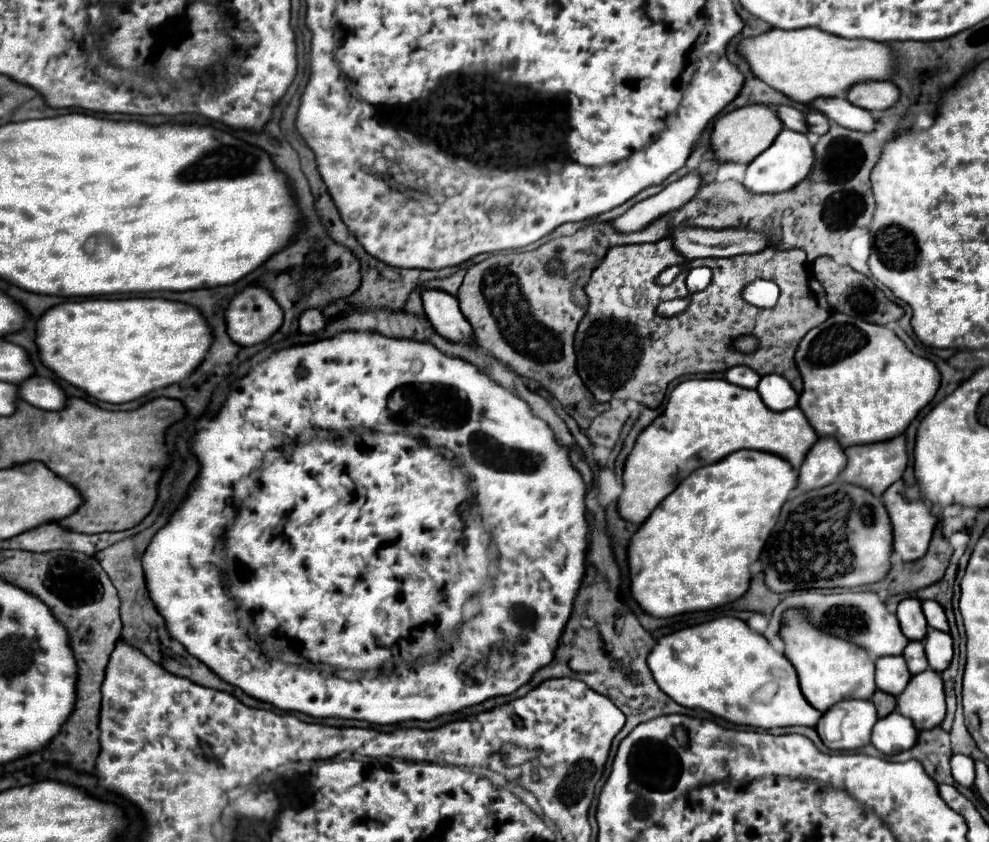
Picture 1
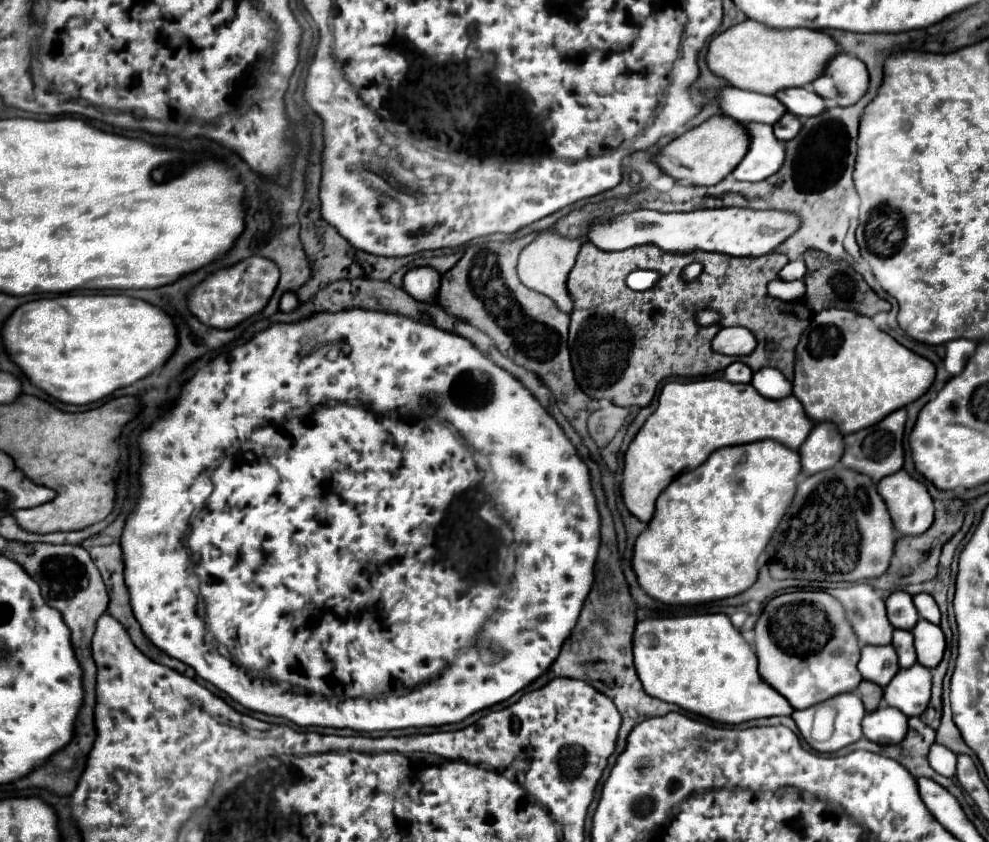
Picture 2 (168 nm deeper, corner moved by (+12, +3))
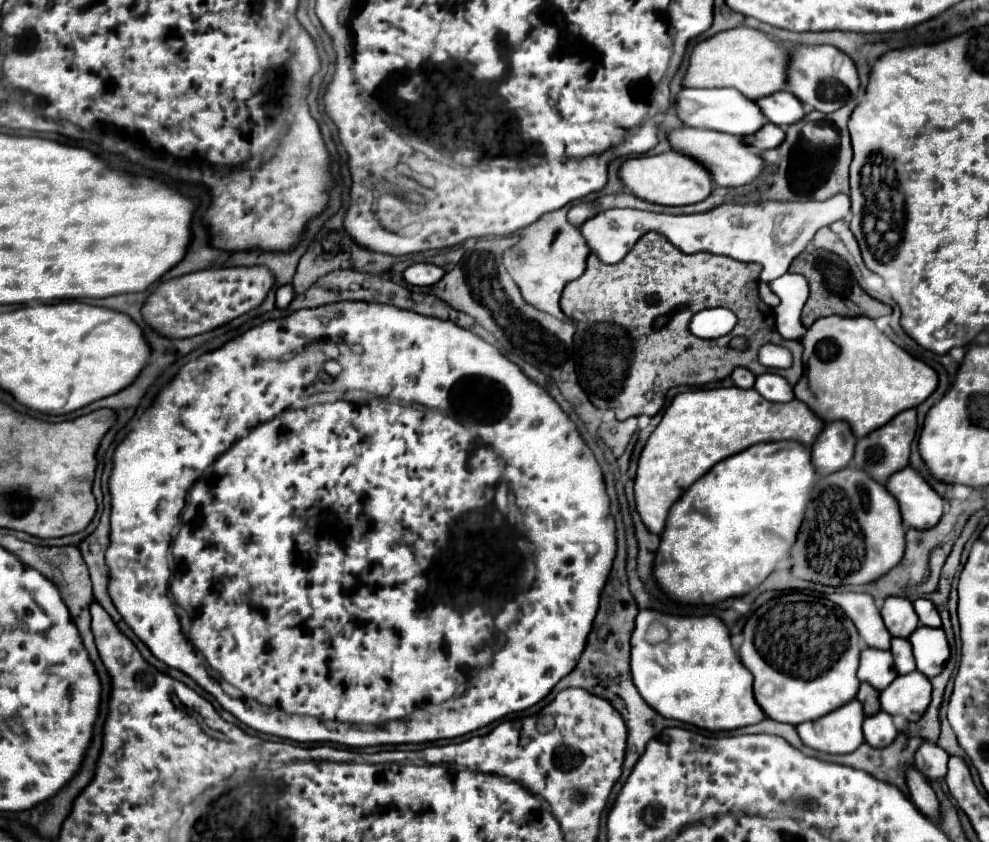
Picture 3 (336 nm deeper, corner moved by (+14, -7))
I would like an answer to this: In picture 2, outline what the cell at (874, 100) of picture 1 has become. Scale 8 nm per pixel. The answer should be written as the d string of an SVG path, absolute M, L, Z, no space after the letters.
M837 53L827 63L823 75L811 83L813 91L819 97L839 107L847 107L859 101L865 95L867 85L869 75L863 61L859 61L849 53Z

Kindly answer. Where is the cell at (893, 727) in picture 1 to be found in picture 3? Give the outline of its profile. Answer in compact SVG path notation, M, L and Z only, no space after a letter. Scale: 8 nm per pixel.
M885 711L867 717L863 723L863 735L871 747L887 747L897 737L897 727L893 725L893 717L887 715Z

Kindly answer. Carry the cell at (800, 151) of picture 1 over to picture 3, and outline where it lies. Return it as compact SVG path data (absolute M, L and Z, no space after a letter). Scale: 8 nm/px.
M685 127L685 129L671 131L669 141L671 141L673 149L679 149L685 155L701 159L701 163L711 171L717 187L749 185L761 175L761 171L765 167L765 161L761 159L761 155L755 153L755 151L749 151L749 145L745 143L745 139L737 137L737 135L725 135L725 133L719 133L719 131Z

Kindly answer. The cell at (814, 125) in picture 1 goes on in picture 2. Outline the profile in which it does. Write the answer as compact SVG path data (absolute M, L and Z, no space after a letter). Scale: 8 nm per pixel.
M785 113L785 115L773 125L773 133L775 133L775 137L777 137L779 141L789 141L789 139L793 139L793 137L799 133L799 129L801 129L801 121L799 121L795 115L791 115L791 113Z

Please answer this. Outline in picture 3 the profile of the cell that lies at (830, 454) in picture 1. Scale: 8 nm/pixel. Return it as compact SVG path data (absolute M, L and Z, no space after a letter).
M827 423L817 437L817 443L811 447L811 463L817 475L829 475L841 467L847 467L853 461L855 443L857 439L847 423Z

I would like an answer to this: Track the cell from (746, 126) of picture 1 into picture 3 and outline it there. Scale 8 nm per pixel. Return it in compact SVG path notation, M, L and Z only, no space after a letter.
M675 149L661 155L633 157L621 165L619 177L637 197L659 205L693 205L709 197L713 191L713 175L709 169L705 169L697 159Z

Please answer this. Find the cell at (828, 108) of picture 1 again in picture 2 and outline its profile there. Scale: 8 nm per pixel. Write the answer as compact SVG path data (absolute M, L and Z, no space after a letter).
M793 87L775 93L775 97L785 105L785 109L797 117L813 117L823 113L825 101L807 87Z

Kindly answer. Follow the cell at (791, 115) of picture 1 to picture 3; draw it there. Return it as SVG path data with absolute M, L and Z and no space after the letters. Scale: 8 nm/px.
M683 89L677 95L677 115L689 127L721 131L739 137L755 135L767 123L767 119L761 117L757 103L741 95L737 89Z

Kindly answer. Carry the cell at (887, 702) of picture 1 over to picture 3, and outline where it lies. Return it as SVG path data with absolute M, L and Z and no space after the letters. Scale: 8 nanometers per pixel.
M861 683L859 693L857 693L857 699L861 701L865 715L875 715L881 709L879 707L879 691L873 689L869 683Z

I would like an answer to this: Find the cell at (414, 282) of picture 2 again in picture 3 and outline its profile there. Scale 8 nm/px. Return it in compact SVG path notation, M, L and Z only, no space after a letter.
M417 263L405 269L403 277L409 285L415 287L431 287L433 283L437 283L441 277L445 275L445 271L437 265L427 265L427 263Z

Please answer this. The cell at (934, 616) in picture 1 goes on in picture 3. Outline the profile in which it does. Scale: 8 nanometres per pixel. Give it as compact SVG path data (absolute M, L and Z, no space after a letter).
M917 599L913 603L917 615L919 615L919 621L927 627L941 627L941 617L935 609L935 605L929 601L929 599Z

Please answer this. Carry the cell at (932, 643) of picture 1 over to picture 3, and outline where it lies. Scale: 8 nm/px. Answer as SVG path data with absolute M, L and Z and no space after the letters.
M919 625L909 641L913 645L917 671L921 671L929 679L939 675L949 659L949 643L943 629Z

